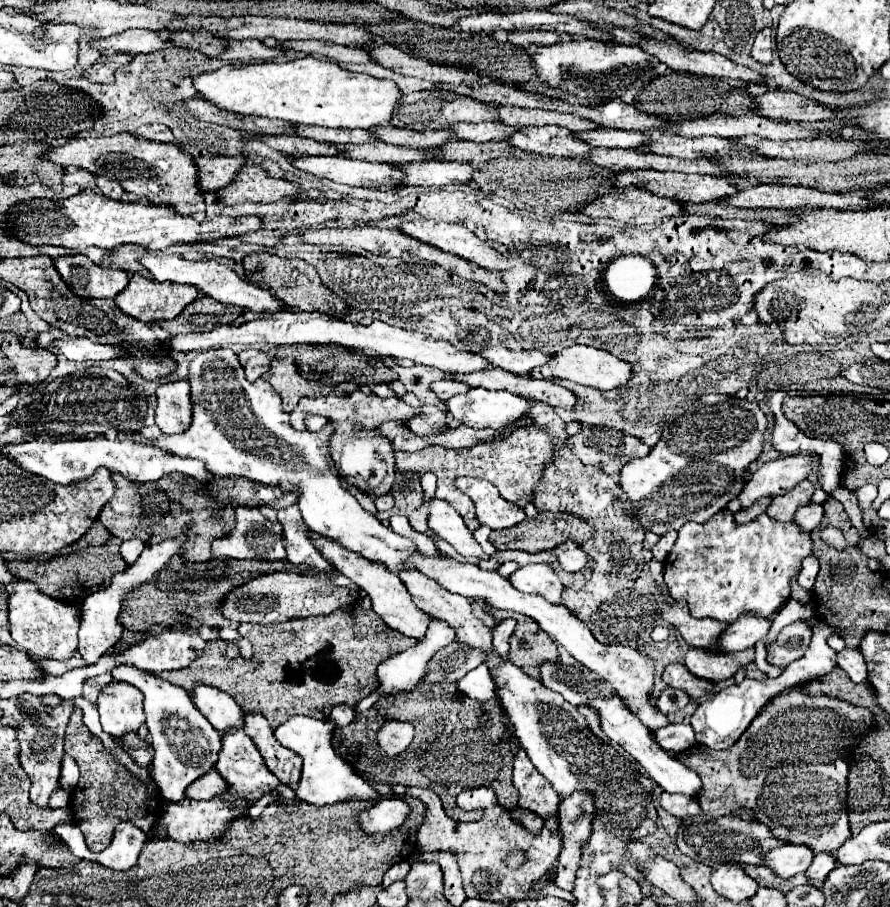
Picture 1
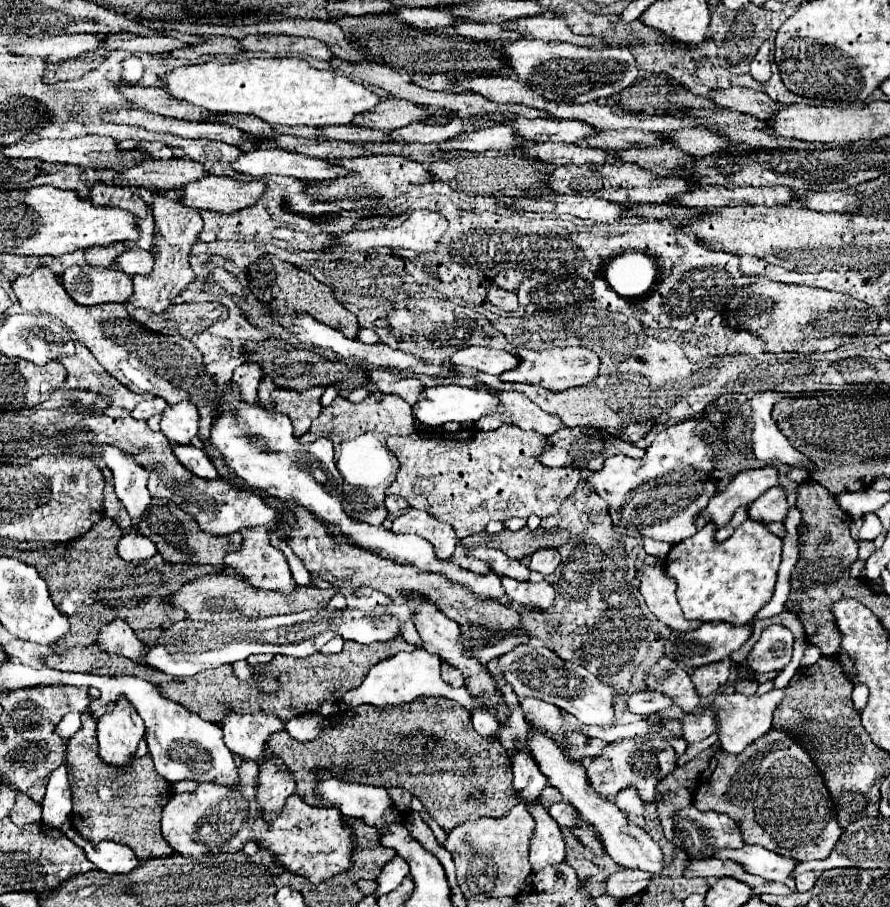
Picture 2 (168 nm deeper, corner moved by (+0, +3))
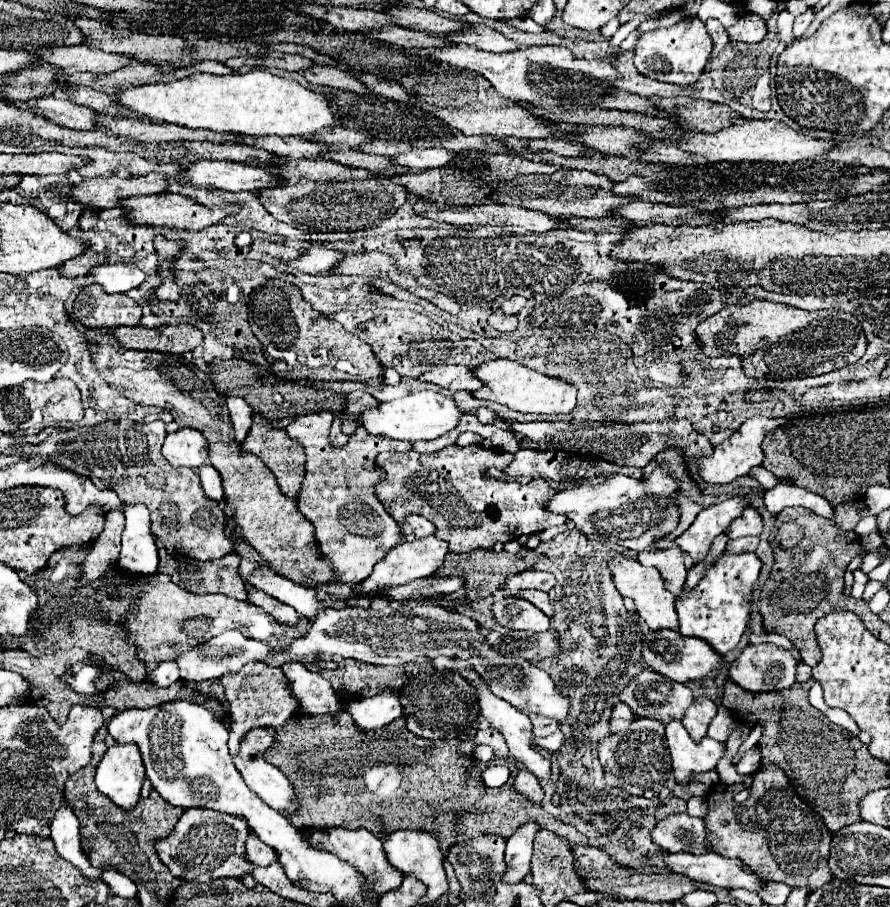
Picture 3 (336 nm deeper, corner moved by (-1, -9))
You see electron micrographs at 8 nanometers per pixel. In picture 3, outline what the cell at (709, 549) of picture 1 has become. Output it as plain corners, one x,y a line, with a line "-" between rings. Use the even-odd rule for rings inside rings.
753,553
721,555
703,575
693,591
683,591
677,597
675,609
679,613
679,633
697,637
711,645
719,655
727,655
741,641
749,621
749,595
757,583
761,561

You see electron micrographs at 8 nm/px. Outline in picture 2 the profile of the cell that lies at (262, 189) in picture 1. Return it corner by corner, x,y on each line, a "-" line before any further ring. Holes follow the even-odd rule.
206,175
204,179
188,183
182,195
182,203
194,209
210,209
222,213
234,213
260,201
268,187
264,181
240,181
226,175

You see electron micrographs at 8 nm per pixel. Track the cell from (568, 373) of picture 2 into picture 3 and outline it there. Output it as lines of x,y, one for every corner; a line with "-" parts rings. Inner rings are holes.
495,359
487,361
479,367
473,369
473,375
483,381
483,387
475,393
471,393
475,399
485,399
485,401
495,401
501,403
513,411
519,413
571,413
575,405
575,395
577,389
561,379
541,375
529,367
519,365
517,361
509,359

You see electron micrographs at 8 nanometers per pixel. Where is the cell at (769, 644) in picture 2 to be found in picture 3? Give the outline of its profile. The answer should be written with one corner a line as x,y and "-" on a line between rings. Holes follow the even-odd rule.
773,643
747,645
741,651
741,655
731,663
731,667
729,667
729,679
733,683
737,683
741,689
749,691
749,693
781,691
781,689
787,689
787,687
791,687
795,683
795,667
797,667
797,661
783,647
777,647

